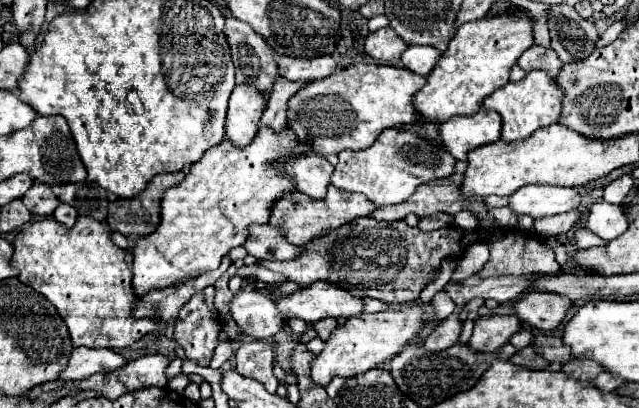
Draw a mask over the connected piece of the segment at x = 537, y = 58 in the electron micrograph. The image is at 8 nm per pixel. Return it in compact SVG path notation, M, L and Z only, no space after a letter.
M532 45L530 49L526 49L520 59L518 59L518 65L524 69L524 71L532 71L532 69L542 69L548 73L548 77L556 77L560 67L562 67L562 61L558 59L556 51L550 49L550 47L540 47L540 45Z

